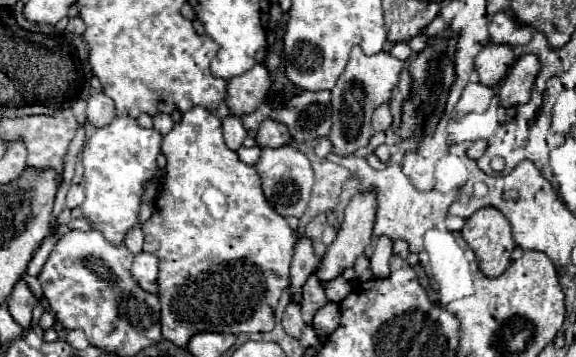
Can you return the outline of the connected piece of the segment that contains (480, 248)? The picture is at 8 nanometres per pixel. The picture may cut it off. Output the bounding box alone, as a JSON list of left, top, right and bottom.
[460,206,516,278]

